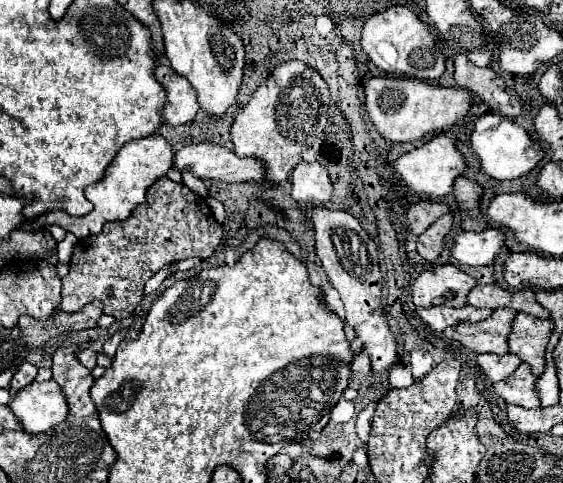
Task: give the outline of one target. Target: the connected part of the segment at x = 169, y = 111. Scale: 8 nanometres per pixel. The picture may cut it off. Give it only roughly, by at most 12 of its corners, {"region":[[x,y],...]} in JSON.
{"region":[[167,64],[155,78],[167,92],[161,120],[191,122],[199,110],[191,84]]}

